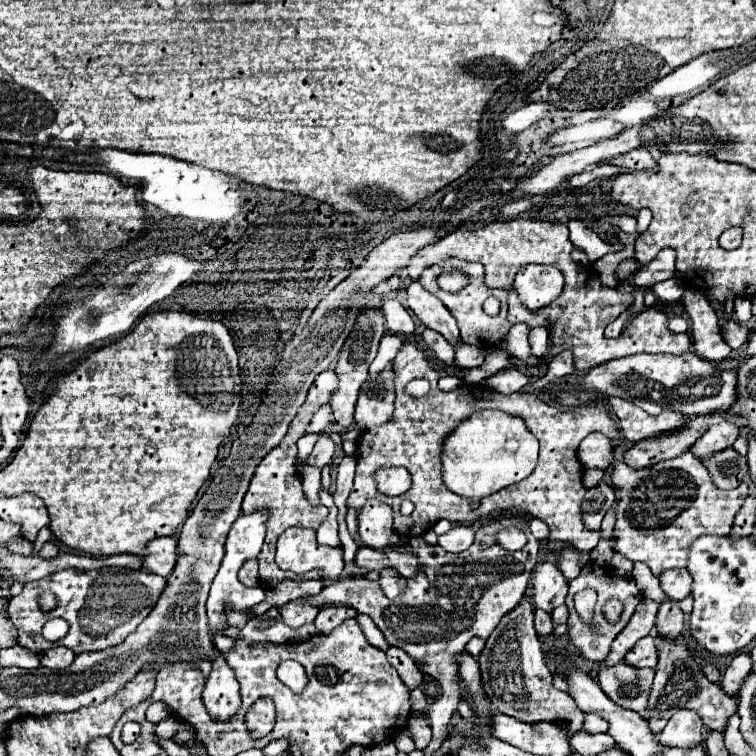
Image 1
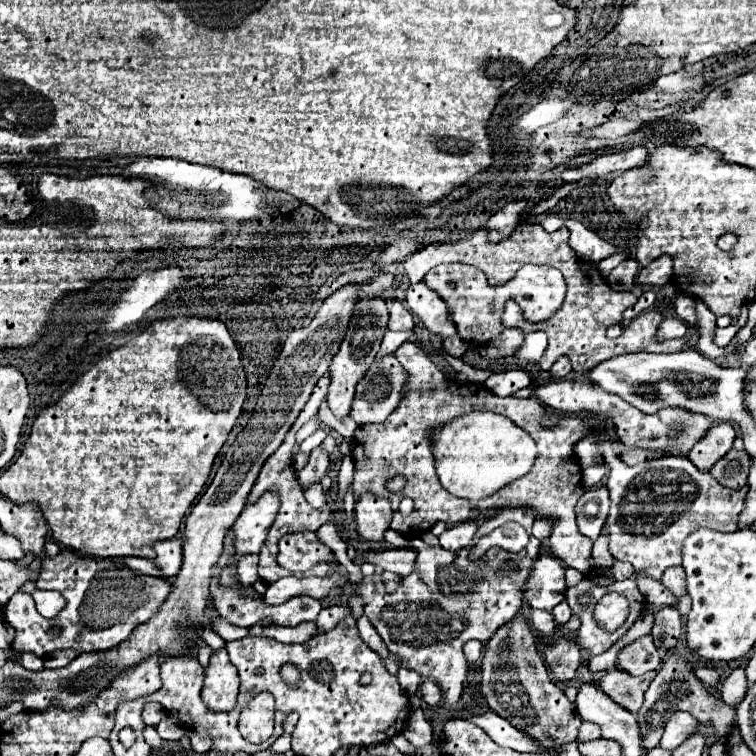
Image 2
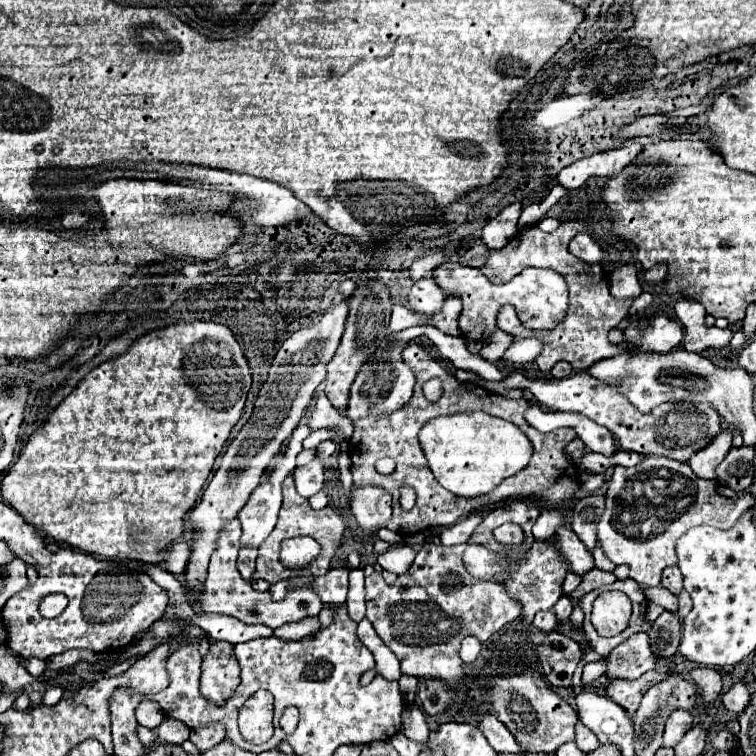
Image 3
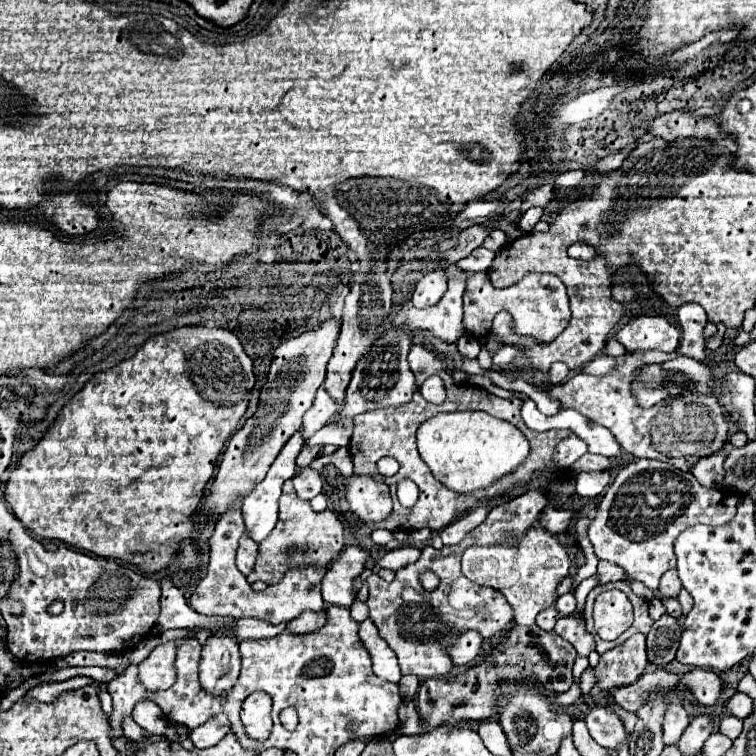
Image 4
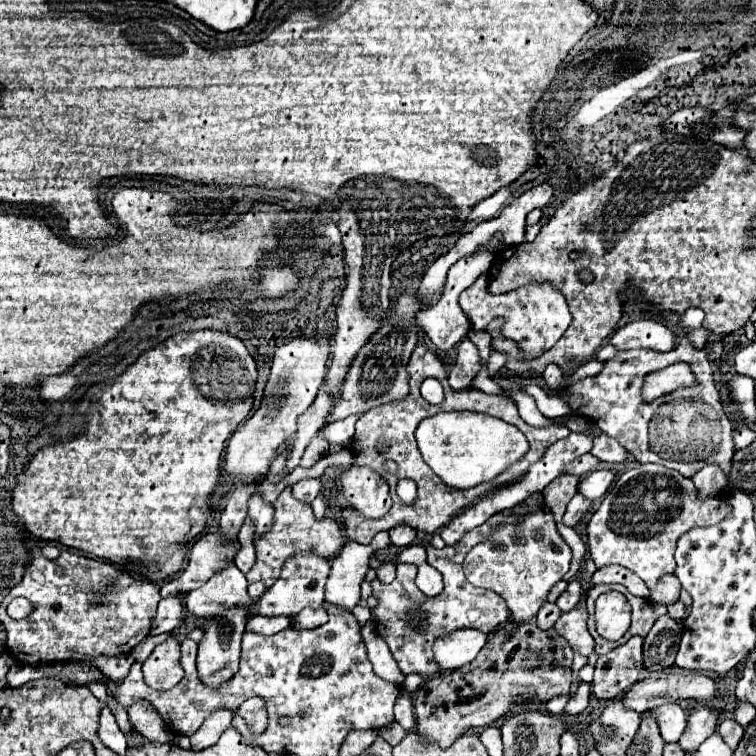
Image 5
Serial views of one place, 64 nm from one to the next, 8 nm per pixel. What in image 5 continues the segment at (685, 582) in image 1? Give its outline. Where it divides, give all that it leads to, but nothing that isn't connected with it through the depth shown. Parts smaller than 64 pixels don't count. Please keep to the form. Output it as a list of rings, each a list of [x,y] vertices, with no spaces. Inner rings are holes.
[[[675,574],[664,575],[658,584],[650,590],[650,600],[656,604],[674,604],[680,596],[680,581]]]

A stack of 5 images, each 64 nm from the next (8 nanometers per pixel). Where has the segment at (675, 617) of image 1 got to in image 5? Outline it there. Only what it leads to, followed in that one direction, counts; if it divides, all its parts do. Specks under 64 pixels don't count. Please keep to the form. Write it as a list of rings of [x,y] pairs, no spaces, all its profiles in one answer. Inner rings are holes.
[[[668,614],[660,616],[648,636],[644,638],[644,668],[664,670],[676,660],[678,642],[682,636],[682,624],[674,622]]]

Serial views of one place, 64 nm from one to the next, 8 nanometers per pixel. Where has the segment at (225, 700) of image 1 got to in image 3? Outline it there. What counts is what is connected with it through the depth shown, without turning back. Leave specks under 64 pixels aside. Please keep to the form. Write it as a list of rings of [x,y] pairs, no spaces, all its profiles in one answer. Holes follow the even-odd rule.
[[[216,640],[210,644],[210,650],[202,660],[200,692],[214,704],[228,700],[240,682],[240,666],[232,648],[230,642]]]

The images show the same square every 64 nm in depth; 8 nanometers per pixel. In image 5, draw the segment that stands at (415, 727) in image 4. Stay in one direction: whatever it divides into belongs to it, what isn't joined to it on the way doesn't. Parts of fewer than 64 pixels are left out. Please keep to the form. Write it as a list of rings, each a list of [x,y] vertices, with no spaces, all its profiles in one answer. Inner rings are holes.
[[[400,692],[398,702],[394,706],[394,718],[404,730],[414,730],[414,706],[408,692]]]

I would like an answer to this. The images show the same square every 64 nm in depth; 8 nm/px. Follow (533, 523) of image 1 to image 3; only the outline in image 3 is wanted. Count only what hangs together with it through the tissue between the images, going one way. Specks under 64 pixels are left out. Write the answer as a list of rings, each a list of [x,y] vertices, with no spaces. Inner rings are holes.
[[[544,508],[542,514],[540,514],[540,518],[536,520],[536,524],[532,528],[532,534],[538,540],[550,540],[550,538],[556,536],[558,526],[562,526],[562,524],[564,524],[564,514],[560,510],[548,510],[548,508]]]

